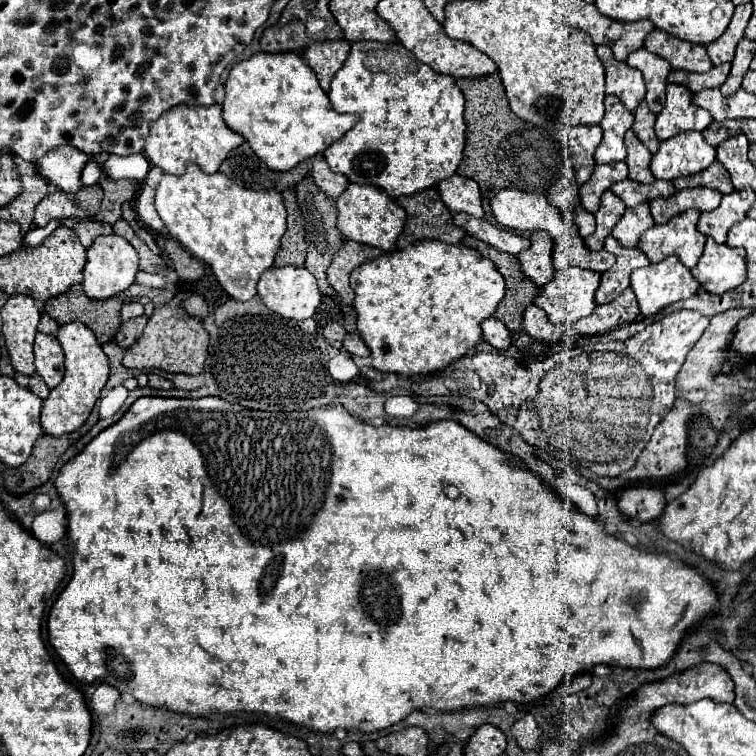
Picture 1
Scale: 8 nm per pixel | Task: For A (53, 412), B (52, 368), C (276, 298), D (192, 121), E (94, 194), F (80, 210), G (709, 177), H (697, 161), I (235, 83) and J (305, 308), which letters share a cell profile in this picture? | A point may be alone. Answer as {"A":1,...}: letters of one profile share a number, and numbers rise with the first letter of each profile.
{"A":1,"B":2,"C":3,"D":4,"E":5,"F":5,"G":6,"H":7,"I":8,"J":3}

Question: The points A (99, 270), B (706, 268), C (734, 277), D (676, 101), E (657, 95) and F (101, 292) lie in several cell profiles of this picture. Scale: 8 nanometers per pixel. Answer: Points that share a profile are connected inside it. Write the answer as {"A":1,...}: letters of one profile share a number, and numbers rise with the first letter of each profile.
{"A":1,"B":2,"C":2,"D":3,"E":4,"F":1}

